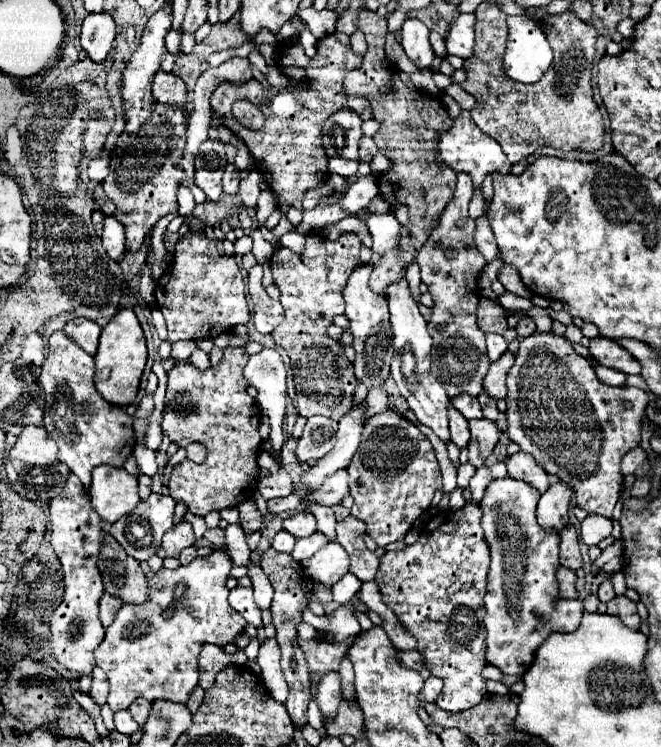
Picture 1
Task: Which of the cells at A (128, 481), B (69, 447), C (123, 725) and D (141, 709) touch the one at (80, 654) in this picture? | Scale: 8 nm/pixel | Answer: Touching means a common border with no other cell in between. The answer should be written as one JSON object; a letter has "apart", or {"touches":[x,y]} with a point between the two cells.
{"A":{"touches":[92,505]},"B":{"touches":[79,479]},"C":"apart","D":"apart"}

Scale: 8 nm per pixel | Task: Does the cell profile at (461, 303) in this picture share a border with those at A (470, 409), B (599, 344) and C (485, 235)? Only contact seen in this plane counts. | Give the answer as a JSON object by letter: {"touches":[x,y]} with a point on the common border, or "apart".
{"A":{"touches":[463,393]},"B":"apart","C":{"touches":[475,243]}}

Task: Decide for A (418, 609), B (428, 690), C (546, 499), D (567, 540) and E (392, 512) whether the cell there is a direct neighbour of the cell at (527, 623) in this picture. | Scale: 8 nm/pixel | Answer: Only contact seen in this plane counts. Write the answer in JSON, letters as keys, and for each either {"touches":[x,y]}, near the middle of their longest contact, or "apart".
{"A":{"touches":[485,582]},"B":"apart","C":{"touches":[537,520]},"D":{"touches":[559,549]},"E":"apart"}

